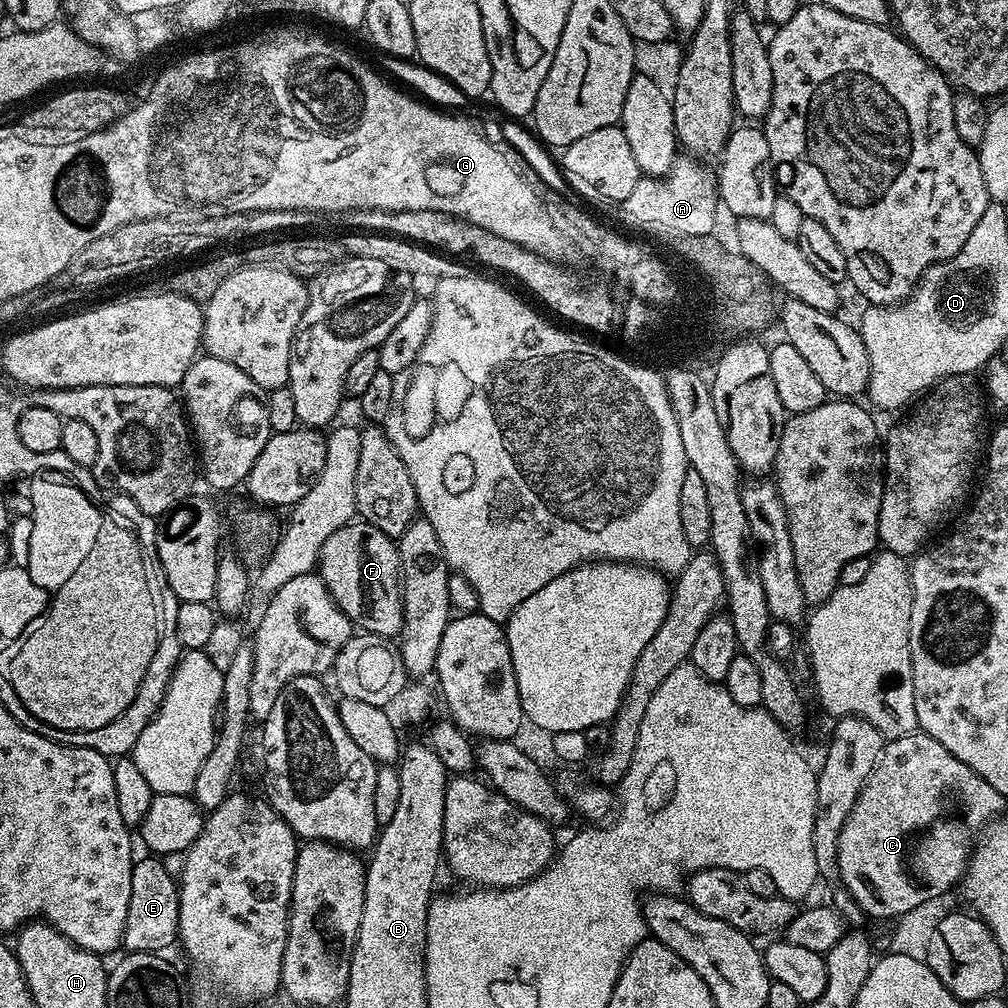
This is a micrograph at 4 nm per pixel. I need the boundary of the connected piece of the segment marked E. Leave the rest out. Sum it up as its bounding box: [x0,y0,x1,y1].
[122,854,180,953]

